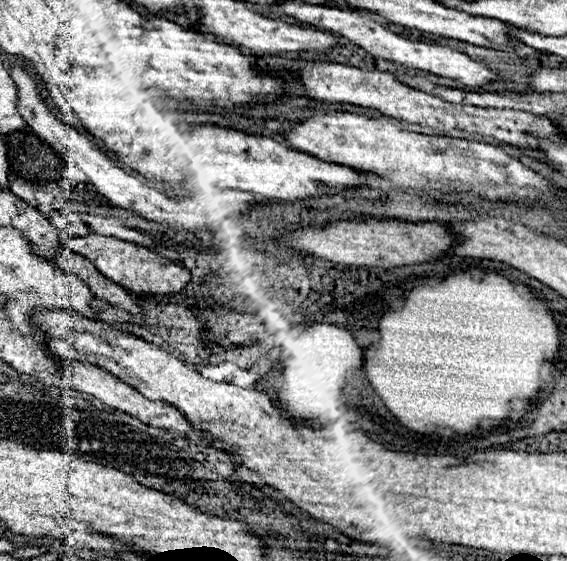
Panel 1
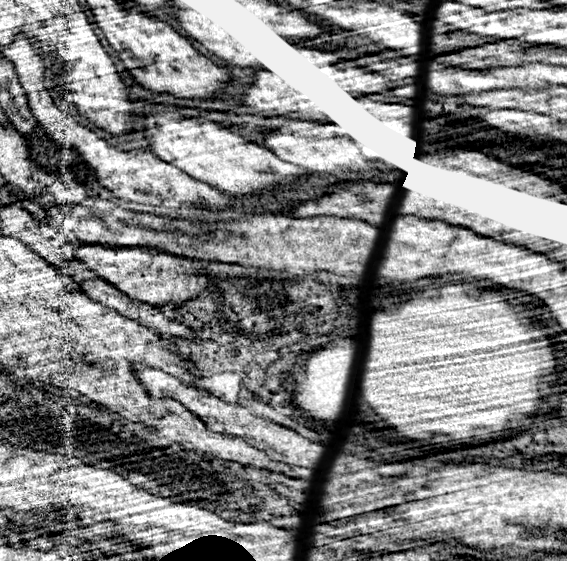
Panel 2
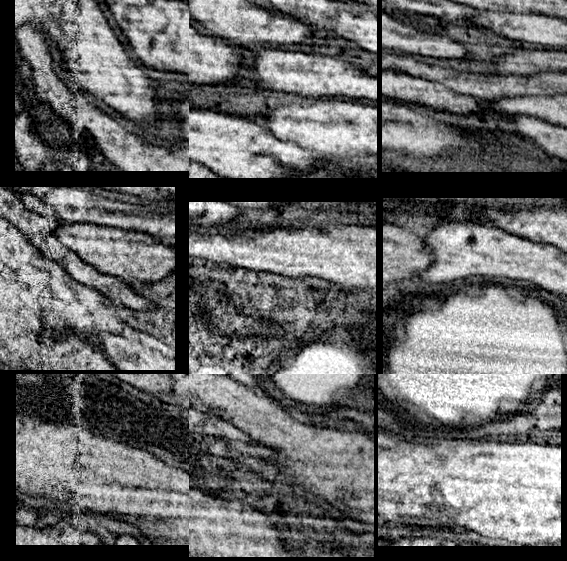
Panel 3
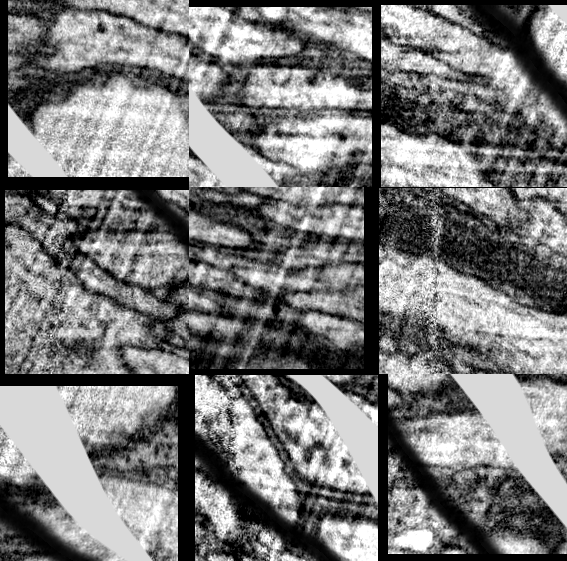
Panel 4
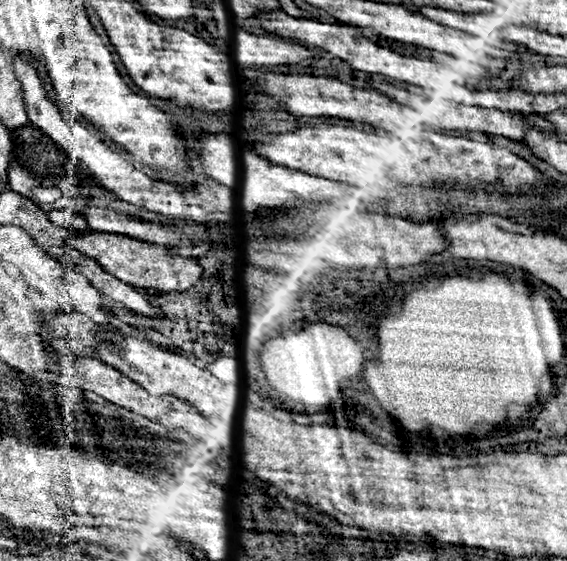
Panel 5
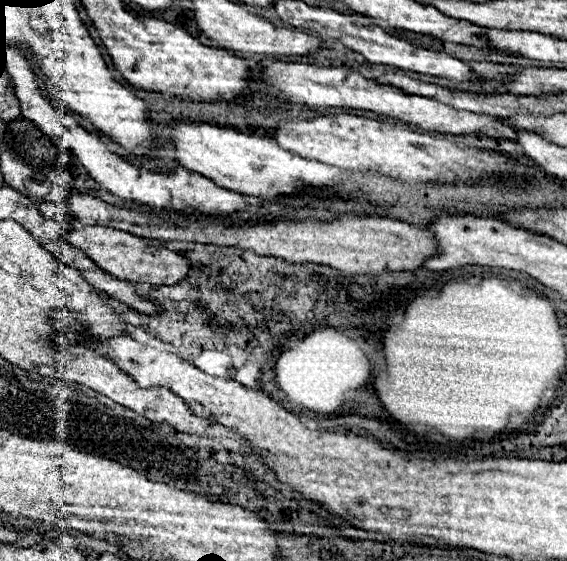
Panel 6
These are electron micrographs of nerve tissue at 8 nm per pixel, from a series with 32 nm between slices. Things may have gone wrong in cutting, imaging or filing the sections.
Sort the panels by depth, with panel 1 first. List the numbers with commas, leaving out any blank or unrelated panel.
1, 5, 6, 3, 4, 2

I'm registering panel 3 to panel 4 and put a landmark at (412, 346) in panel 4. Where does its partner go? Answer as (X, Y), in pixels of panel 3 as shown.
(52, 515)

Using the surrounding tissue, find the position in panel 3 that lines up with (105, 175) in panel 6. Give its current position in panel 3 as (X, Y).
(119, 158)

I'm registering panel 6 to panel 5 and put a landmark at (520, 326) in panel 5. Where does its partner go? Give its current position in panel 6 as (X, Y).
(524, 332)

